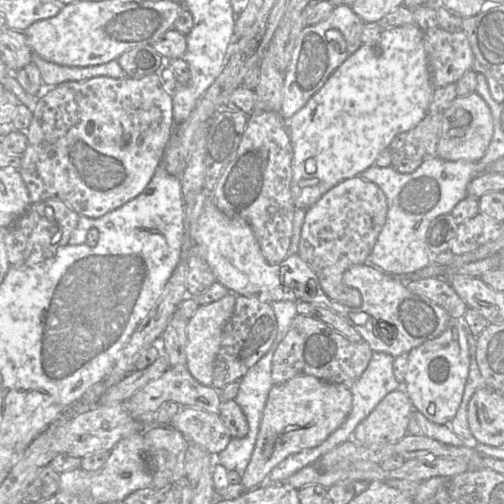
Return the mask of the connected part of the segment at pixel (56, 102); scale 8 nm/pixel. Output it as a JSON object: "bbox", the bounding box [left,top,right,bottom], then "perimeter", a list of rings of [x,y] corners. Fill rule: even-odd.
{"bbox":[18,73,174,218],"perimeter":[[[155,73],[140,79],[129,77],[118,79],[111,77],[94,77],[85,81],[66,82],[57,85],[44,97],[38,99],[37,106],[32,113],[31,123],[25,131],[28,144],[26,150],[21,155],[21,165],[18,169],[28,189],[31,204],[56,198],[65,202],[79,216],[90,218],[99,218],[119,208],[144,191],[162,161],[174,128],[172,96],[164,89],[159,77]]]}

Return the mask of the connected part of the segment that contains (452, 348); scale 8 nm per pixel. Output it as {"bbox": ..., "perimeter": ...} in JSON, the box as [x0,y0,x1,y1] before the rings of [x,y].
{"bbox":[401,318,470,424],"perimeter":[[[451,318],[446,330],[408,353],[408,367],[401,387],[414,408],[436,424],[451,423],[461,404],[470,368],[469,326],[462,318]]]}

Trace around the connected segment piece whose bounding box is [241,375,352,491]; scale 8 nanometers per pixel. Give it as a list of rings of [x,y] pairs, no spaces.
[[[298,375],[274,385],[263,410],[251,459],[241,476],[243,489],[248,491],[267,482],[271,470],[291,454],[322,444],[341,426],[351,409],[352,393],[343,384]]]

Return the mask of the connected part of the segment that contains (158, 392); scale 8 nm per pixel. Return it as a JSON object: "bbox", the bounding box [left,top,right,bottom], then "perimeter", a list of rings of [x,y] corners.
{"bbox":[122,365,222,424],"perimeter":[[[186,365],[170,367],[161,377],[149,382],[133,396],[122,402],[129,415],[142,424],[153,424],[153,413],[164,402],[176,402],[180,407],[191,407],[219,414],[222,403],[218,390],[212,386],[204,386],[193,378]]]}

